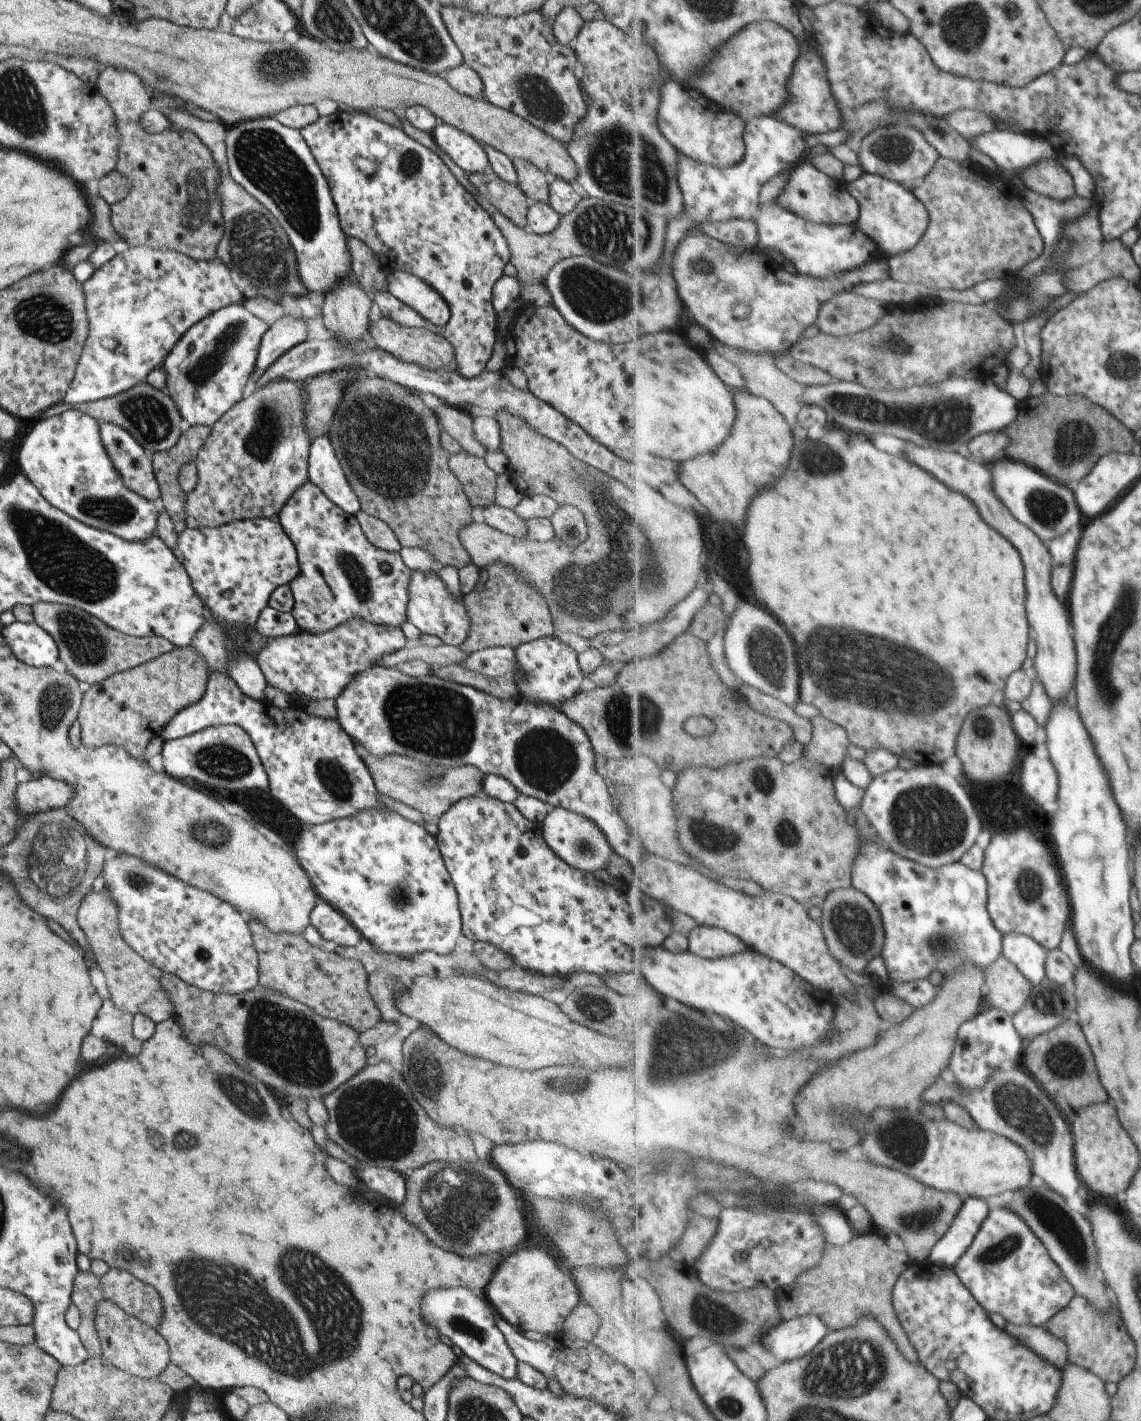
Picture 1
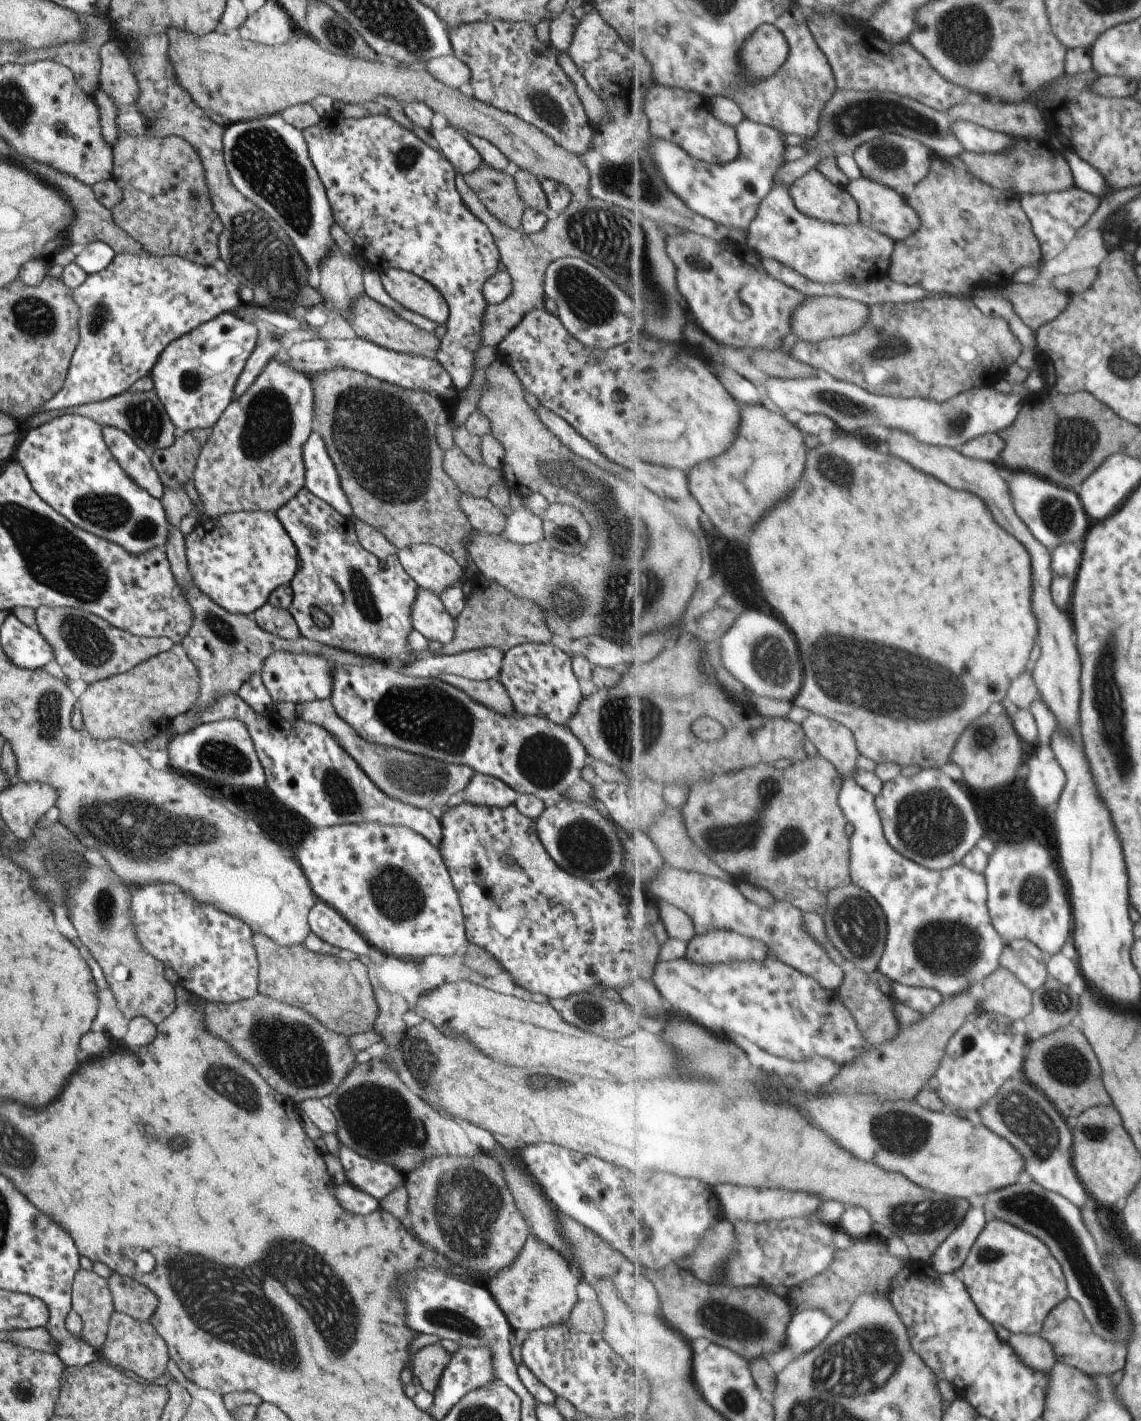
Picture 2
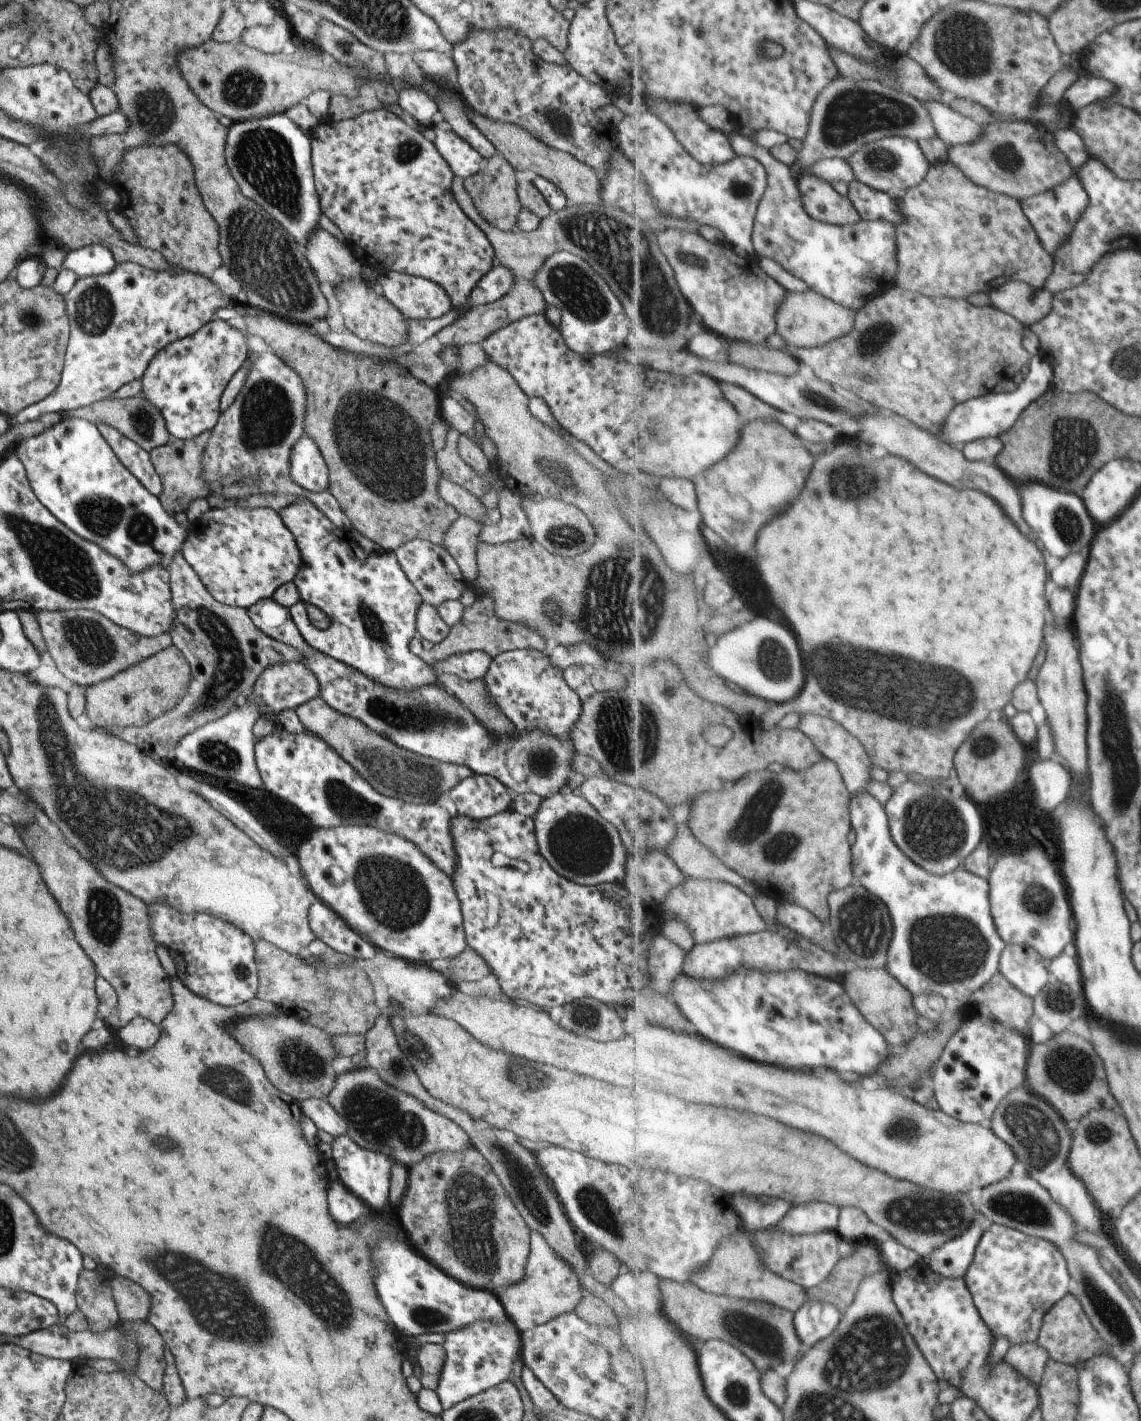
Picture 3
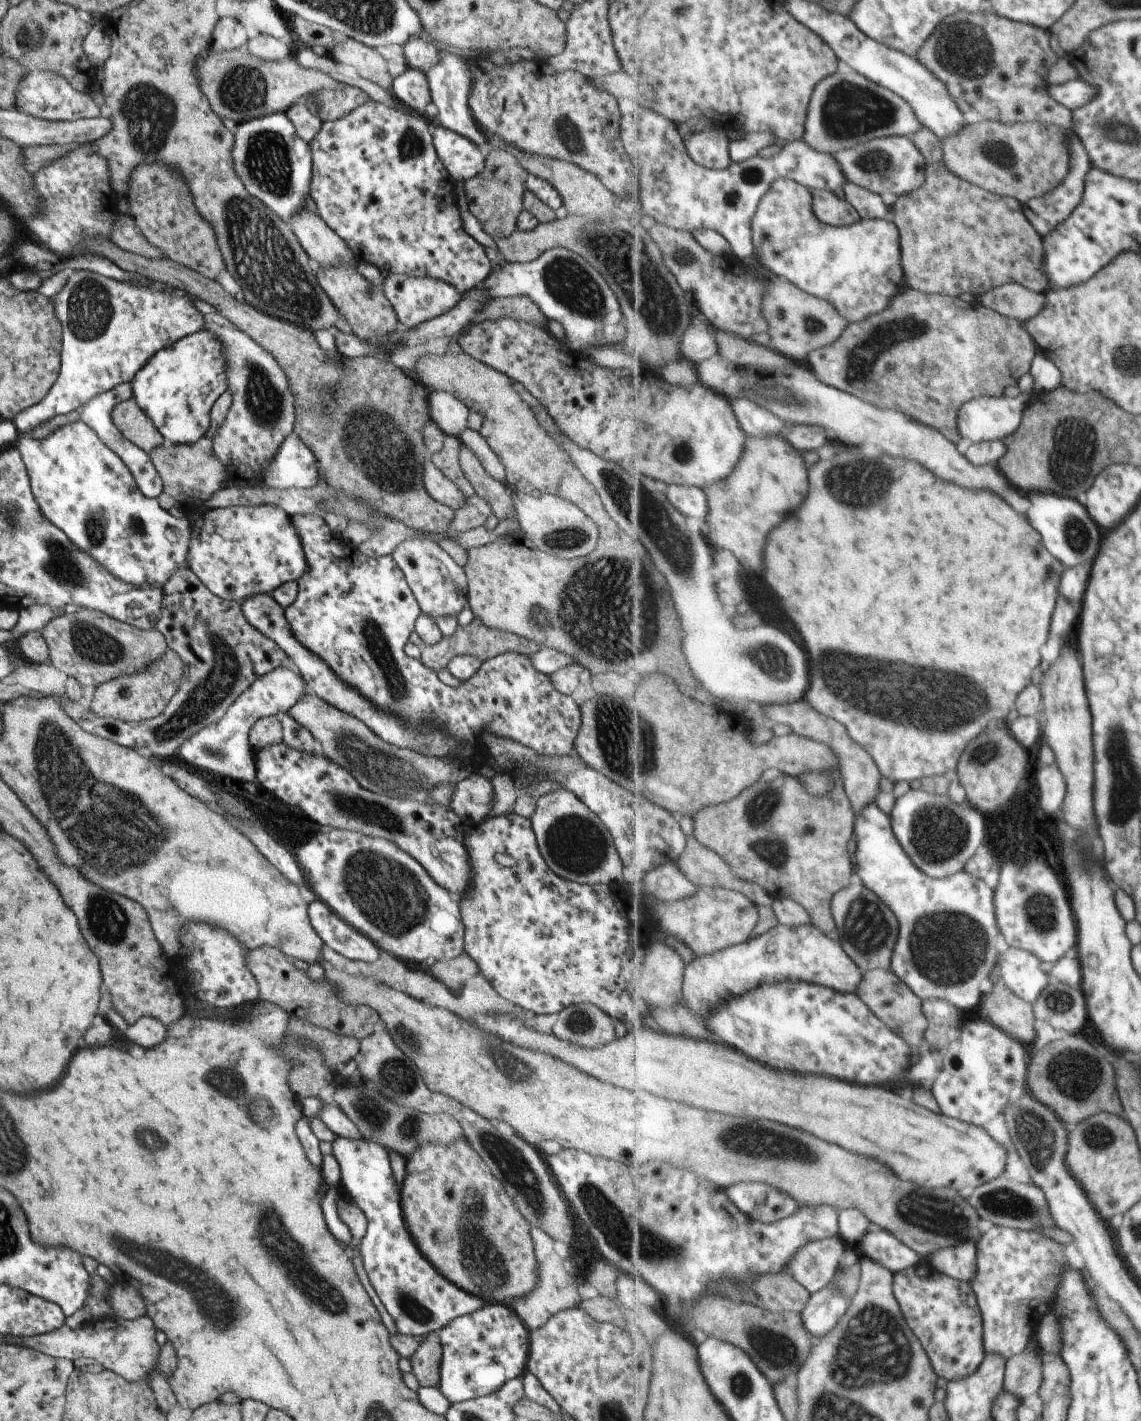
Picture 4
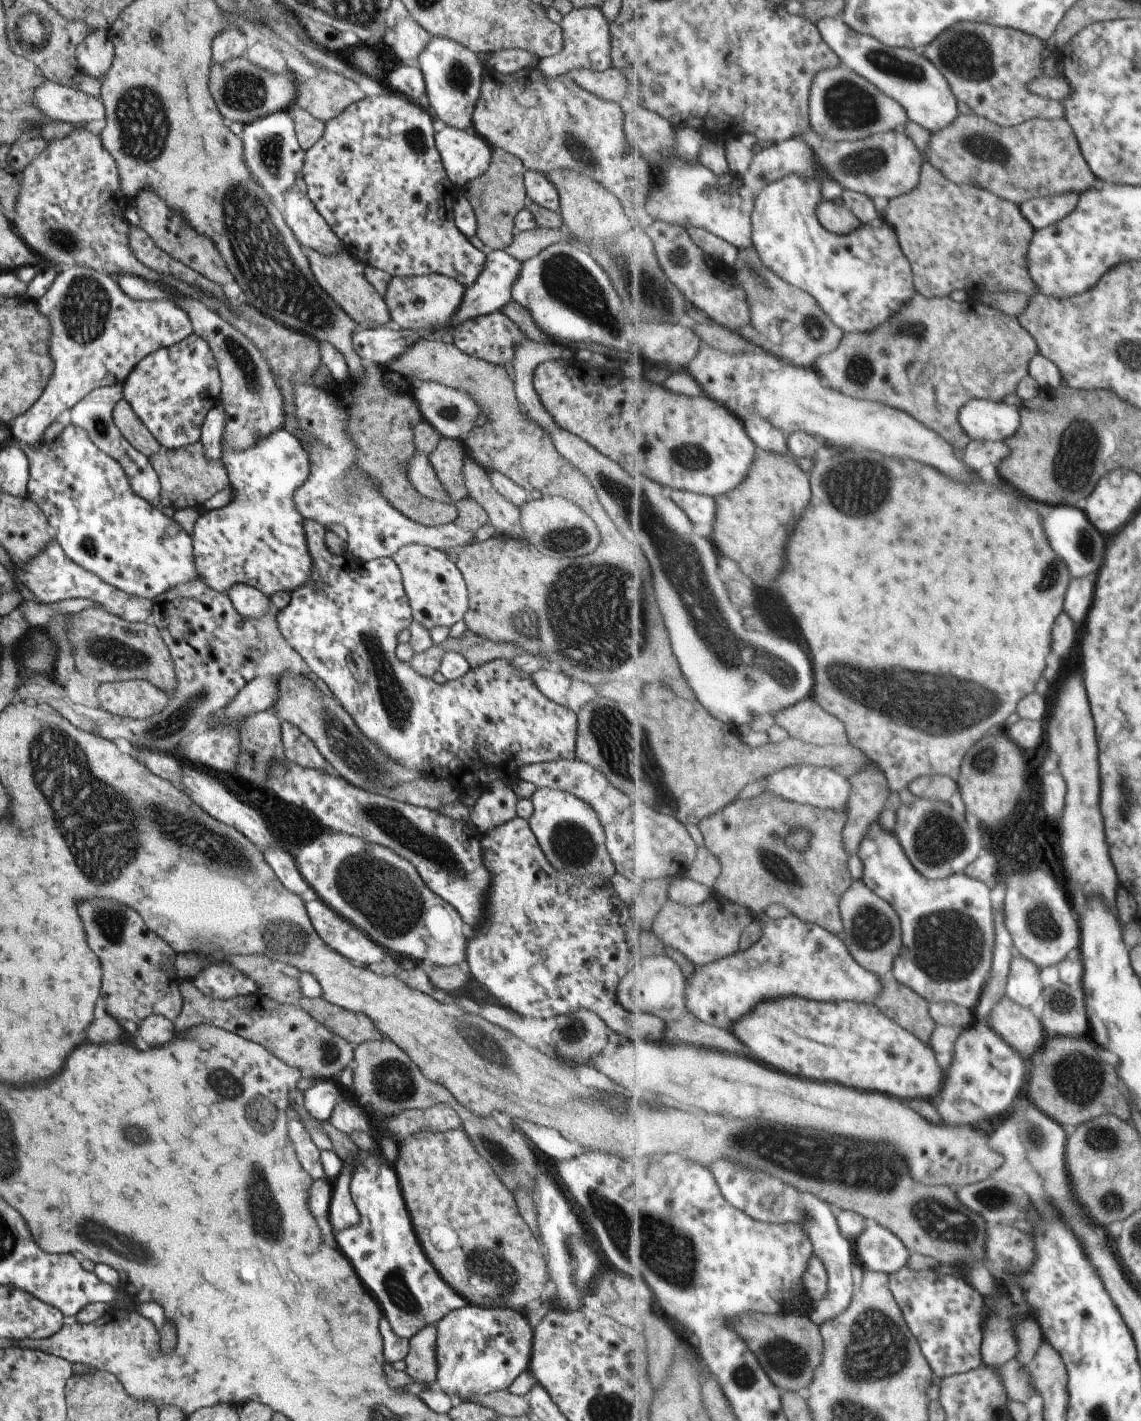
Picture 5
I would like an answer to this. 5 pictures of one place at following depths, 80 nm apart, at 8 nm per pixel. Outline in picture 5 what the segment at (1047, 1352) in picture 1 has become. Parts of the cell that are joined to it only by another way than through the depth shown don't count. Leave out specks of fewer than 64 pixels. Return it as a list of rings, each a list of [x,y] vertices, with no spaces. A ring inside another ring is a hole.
[[[1012,1358],[1000,1368],[1007,1394],[1011,1400],[1025,1403],[1033,1394],[1037,1393],[1031,1371],[1032,1369],[1026,1370],[1017,1358]]]

